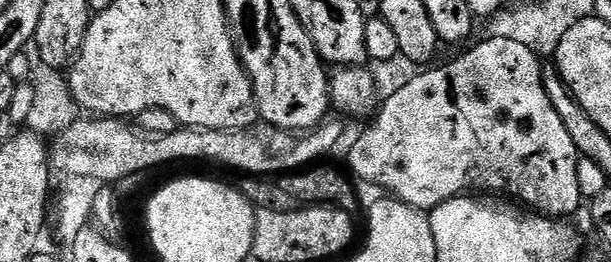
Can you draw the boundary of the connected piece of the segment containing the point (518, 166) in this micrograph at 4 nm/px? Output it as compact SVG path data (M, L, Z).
M491 36L483 40L451 65L427 68L400 91L387 96L372 125L355 139L350 149L349 172L359 182L379 185L387 189L387 194L423 211L434 210L448 199L471 191L491 189L494 192L491 194L517 199L523 206L545 216L569 218L569 213L584 204L578 174L579 152L576 143L572 143L572 135L568 135L568 127L560 123L552 99L548 99L542 82L543 62L515 40Z

